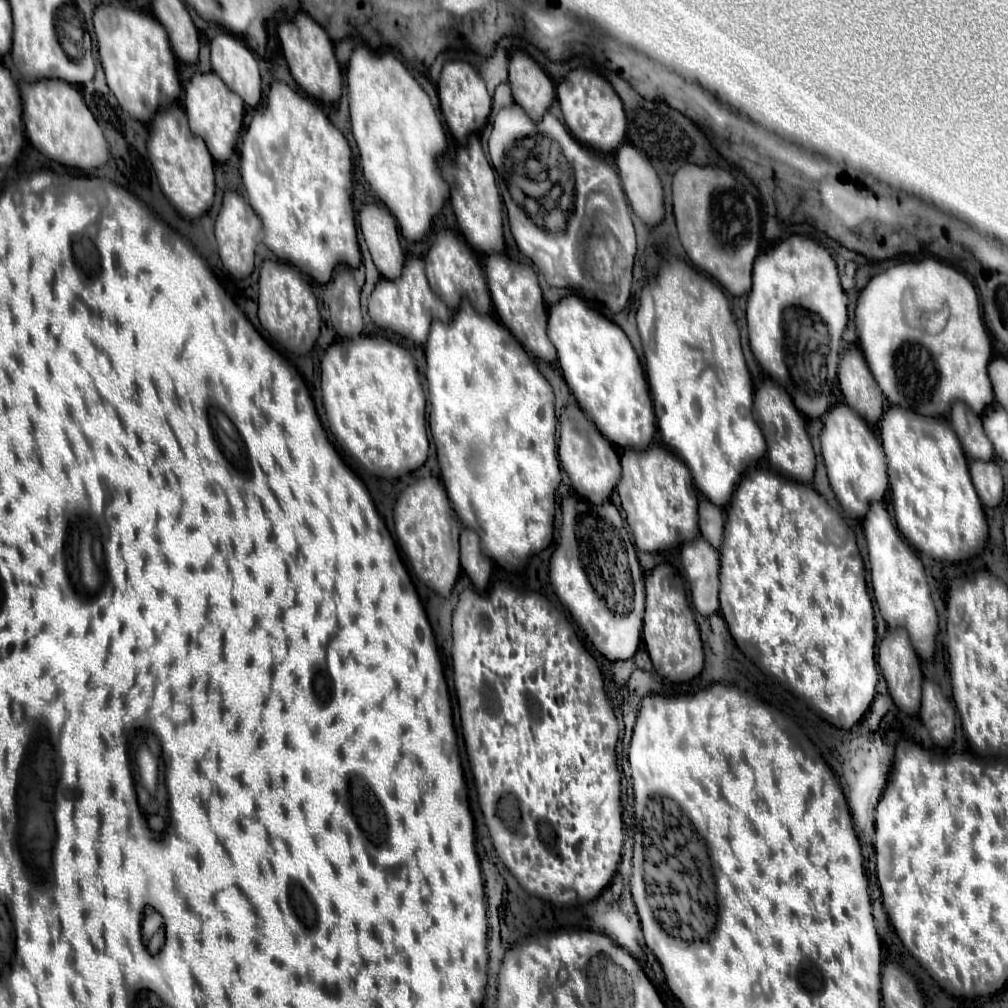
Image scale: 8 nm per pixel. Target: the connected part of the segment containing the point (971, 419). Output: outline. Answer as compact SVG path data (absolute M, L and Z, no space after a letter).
M956 402L952 406L950 426L958 434L962 450L970 460L982 460L982 462L992 460L994 448L990 446L990 440L984 434L982 420L976 414L972 414L968 406L964 406L962 402Z

